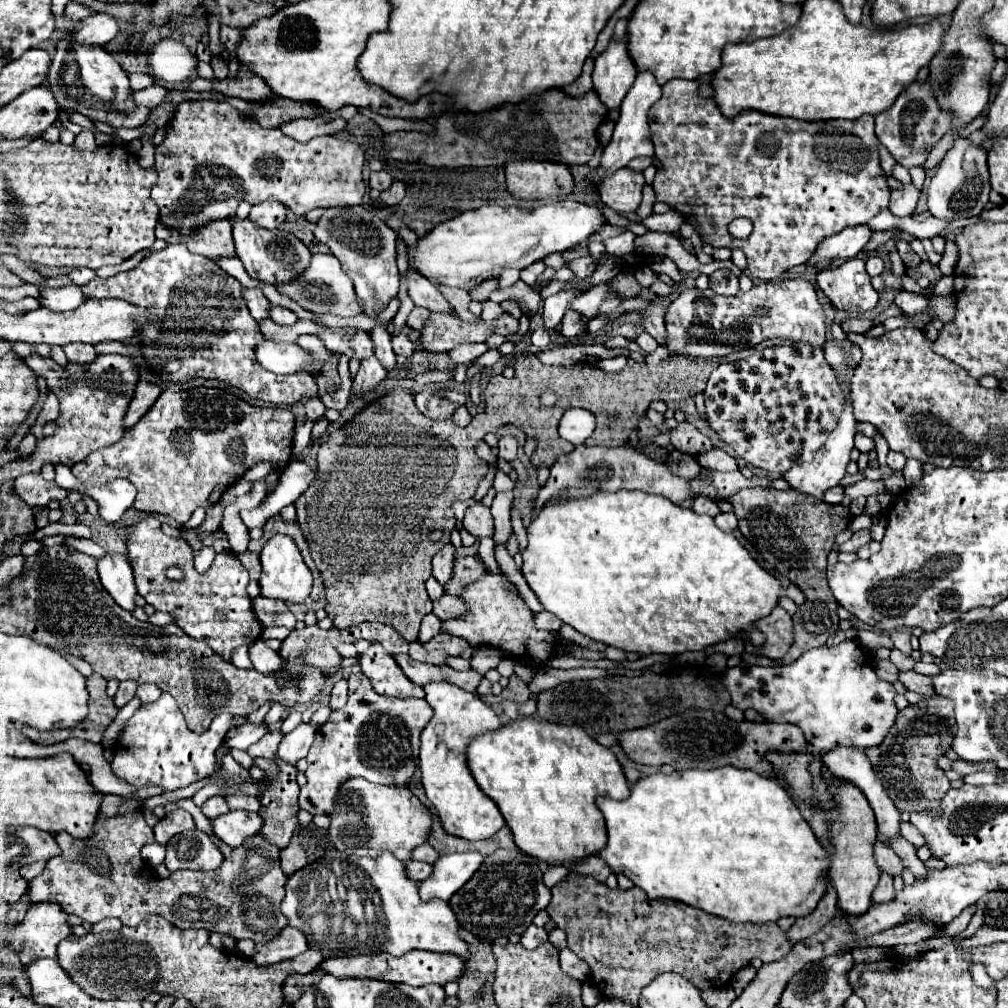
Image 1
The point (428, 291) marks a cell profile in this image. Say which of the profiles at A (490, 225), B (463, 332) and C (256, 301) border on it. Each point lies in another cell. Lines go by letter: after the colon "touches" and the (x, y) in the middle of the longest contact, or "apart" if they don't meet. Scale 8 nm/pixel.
A: touches (423, 275)
B: touches (443, 312)
C: apart

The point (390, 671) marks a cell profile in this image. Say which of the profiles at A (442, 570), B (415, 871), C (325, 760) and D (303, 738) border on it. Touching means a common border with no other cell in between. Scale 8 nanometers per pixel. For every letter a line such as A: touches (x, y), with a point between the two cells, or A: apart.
A: apart
B: apart
C: touches (385, 695)
D: apart

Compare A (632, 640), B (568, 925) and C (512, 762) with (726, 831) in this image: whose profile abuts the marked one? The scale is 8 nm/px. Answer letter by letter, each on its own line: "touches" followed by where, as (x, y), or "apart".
A: apart
B: touches (700, 908)
C: touches (603, 813)

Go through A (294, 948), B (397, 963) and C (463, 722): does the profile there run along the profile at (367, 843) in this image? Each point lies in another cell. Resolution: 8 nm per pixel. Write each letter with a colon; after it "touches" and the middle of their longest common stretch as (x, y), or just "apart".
A: apart
B: apart
C: touches (432, 810)

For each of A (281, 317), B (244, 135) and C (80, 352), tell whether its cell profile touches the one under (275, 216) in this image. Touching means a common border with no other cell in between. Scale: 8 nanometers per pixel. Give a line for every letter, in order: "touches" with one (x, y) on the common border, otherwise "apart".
A: apart
B: touches (275, 200)
C: apart

